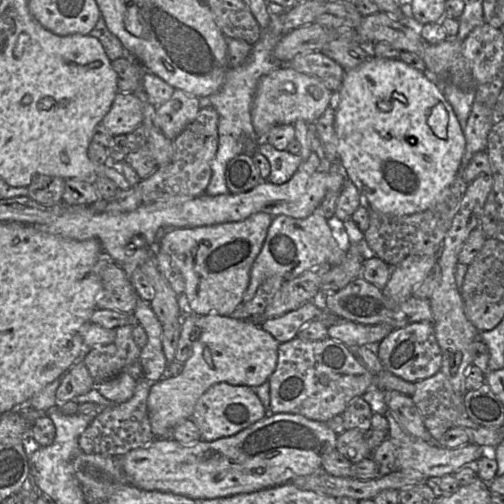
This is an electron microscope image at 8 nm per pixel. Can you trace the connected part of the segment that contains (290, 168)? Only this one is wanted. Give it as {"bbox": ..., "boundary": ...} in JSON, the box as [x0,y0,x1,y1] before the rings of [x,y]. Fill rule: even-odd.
{"bbox":[257,140,301,184],"boundary":[[[259,140],[257,152],[267,158],[270,163],[270,174],[266,179],[274,184],[287,182],[301,164],[300,154],[292,154],[287,150],[278,150],[267,142]]]}

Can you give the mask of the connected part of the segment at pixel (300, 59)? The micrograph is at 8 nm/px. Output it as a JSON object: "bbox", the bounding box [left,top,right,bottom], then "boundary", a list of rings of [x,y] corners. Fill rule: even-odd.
{"bbox":[281,51,345,92],"boundary":[[[321,51],[299,53],[281,67],[316,76],[333,92],[338,92],[343,81],[345,70],[334,60]]]}

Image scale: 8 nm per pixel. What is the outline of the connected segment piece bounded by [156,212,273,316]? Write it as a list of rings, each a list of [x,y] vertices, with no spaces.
[[[259,212],[241,221],[194,228],[174,228],[163,234],[156,245],[156,250],[169,254],[177,264],[185,283],[184,294],[187,297],[190,309],[196,315],[216,313],[231,316],[242,303],[242,297],[250,281],[252,264],[261,251],[272,220],[272,215]]]

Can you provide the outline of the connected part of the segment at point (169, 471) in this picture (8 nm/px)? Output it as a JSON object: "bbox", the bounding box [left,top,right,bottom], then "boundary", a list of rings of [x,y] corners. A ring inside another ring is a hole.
{"bbox":[120,414,337,499],"boundary":[[[269,414],[238,433],[214,441],[181,444],[173,439],[154,439],[145,447],[120,456],[120,464],[128,484],[146,491],[160,491],[192,499],[214,499],[251,493],[286,484],[292,479],[309,475],[322,467],[324,455],[336,449],[337,434],[325,422],[299,414]]]}

